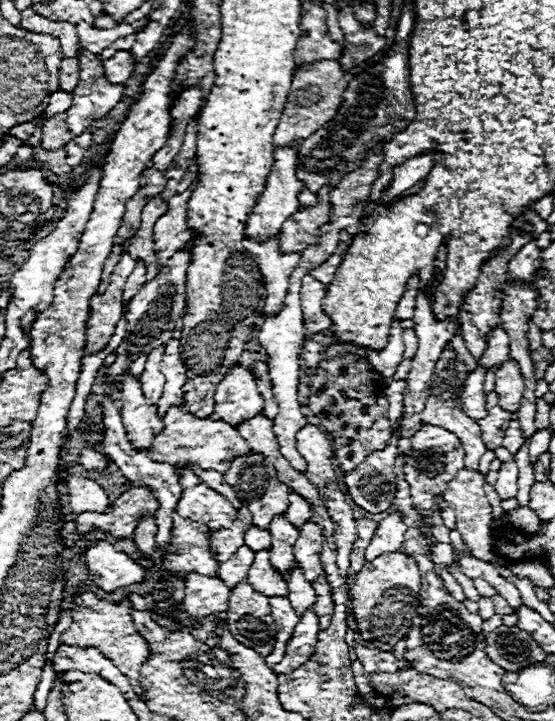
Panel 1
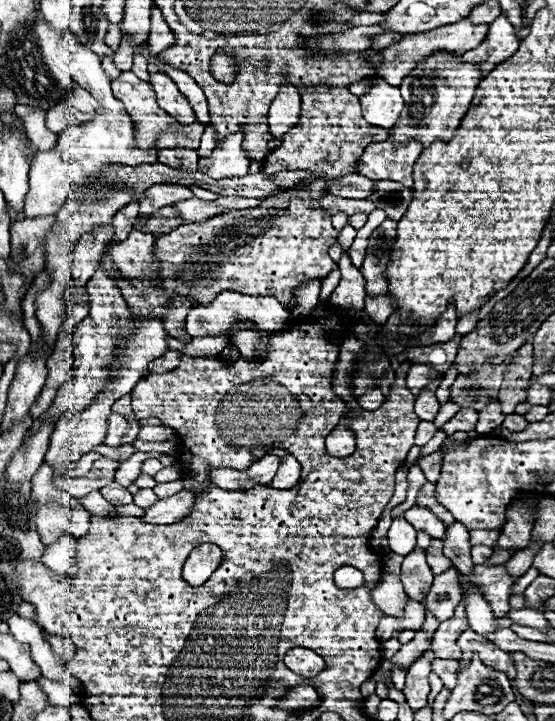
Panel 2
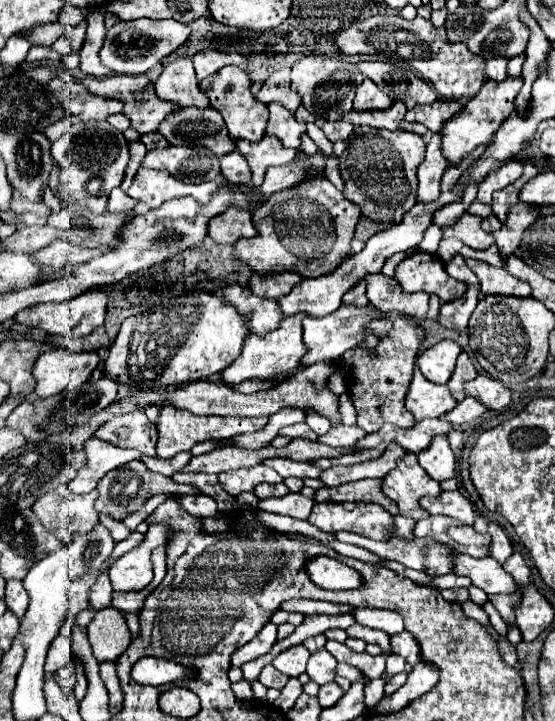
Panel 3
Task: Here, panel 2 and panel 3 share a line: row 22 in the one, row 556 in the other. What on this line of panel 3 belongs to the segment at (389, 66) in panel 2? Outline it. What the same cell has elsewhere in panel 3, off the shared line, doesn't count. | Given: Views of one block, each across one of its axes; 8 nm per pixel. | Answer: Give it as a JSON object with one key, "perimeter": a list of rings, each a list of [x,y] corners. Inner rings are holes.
{"perimeter":[[[456,554],[454,574],[468,576],[472,584],[482,588],[486,594],[512,594],[516,590],[514,578],[492,558]]]}

